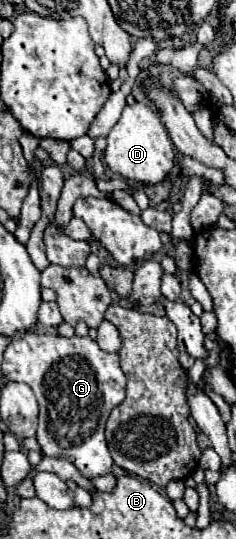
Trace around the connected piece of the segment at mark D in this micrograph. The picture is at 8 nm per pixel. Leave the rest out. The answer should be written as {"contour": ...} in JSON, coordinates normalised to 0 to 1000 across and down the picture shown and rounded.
{"contour":[[[602,191],[534,195],[517,206],[517,217],[466,239],[449,262],[458,262],[458,273],[441,280],[441,302],[475,321],[508,325],[534,336],[678,340],[737,310],[746,280],[720,262],[720,250],[695,228],[678,224],[669,210],[644,206],[627,195],[602,195]]]}

